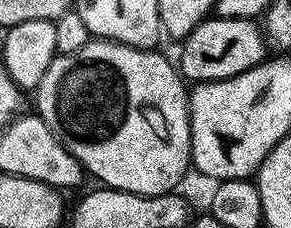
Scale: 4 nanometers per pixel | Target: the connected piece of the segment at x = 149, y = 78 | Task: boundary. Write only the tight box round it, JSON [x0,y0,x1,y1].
[34,39,192,195]

